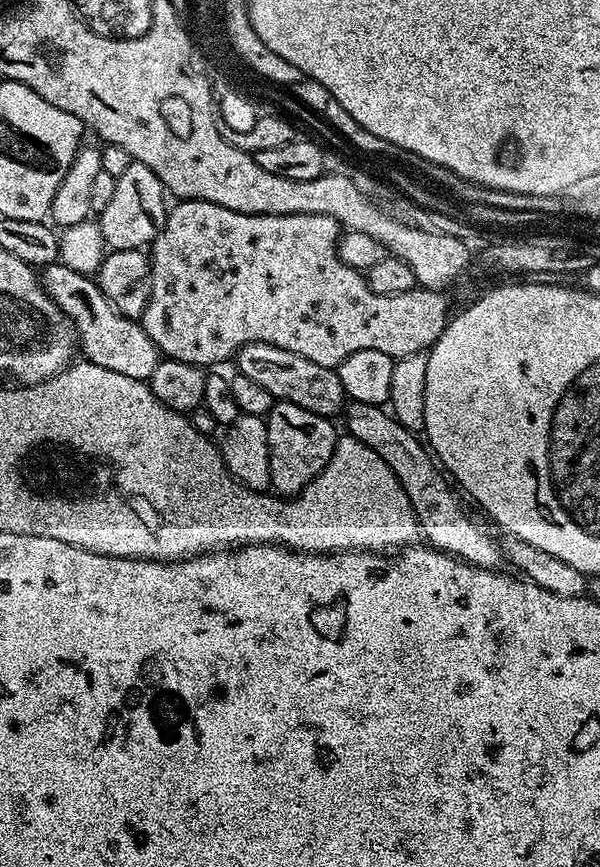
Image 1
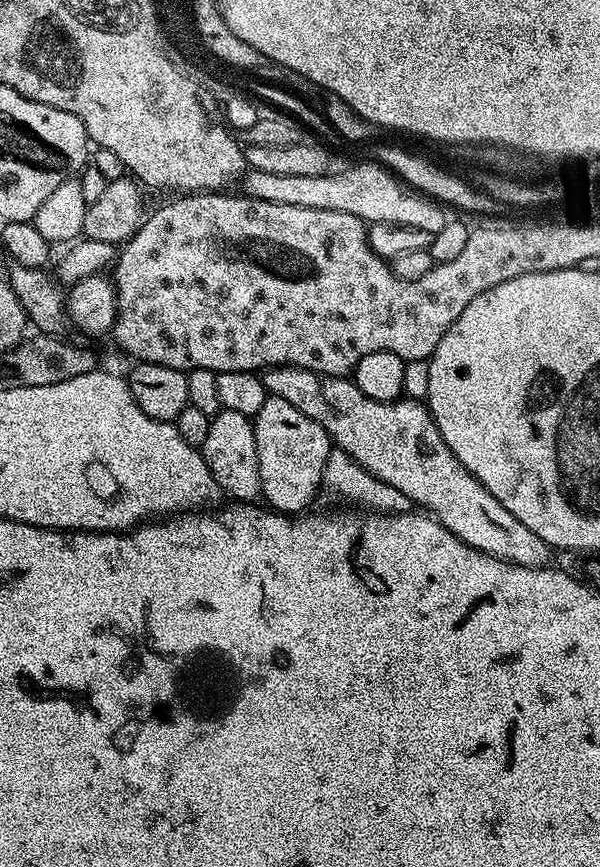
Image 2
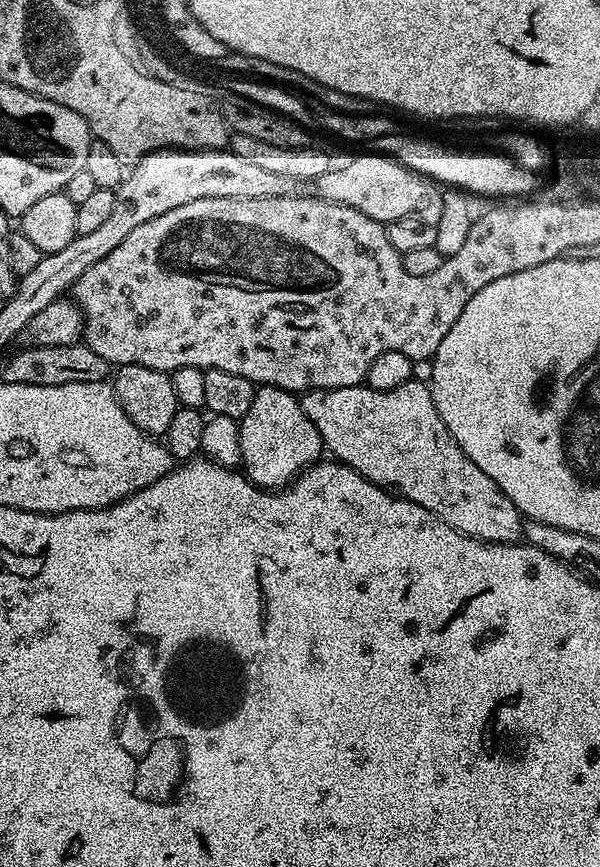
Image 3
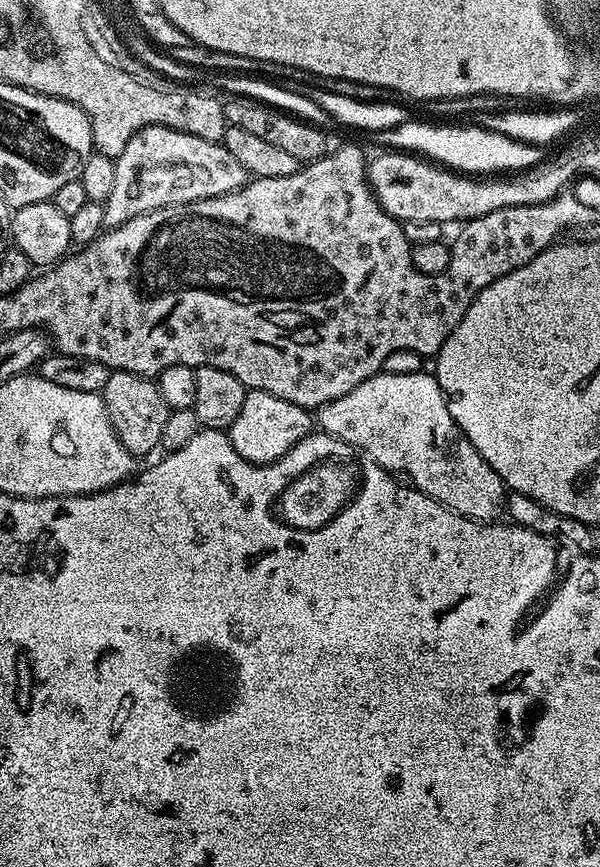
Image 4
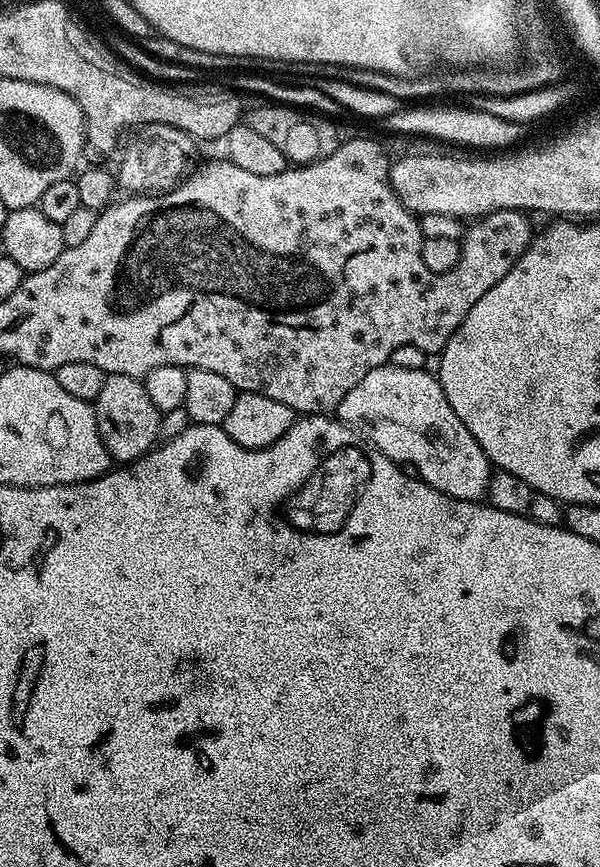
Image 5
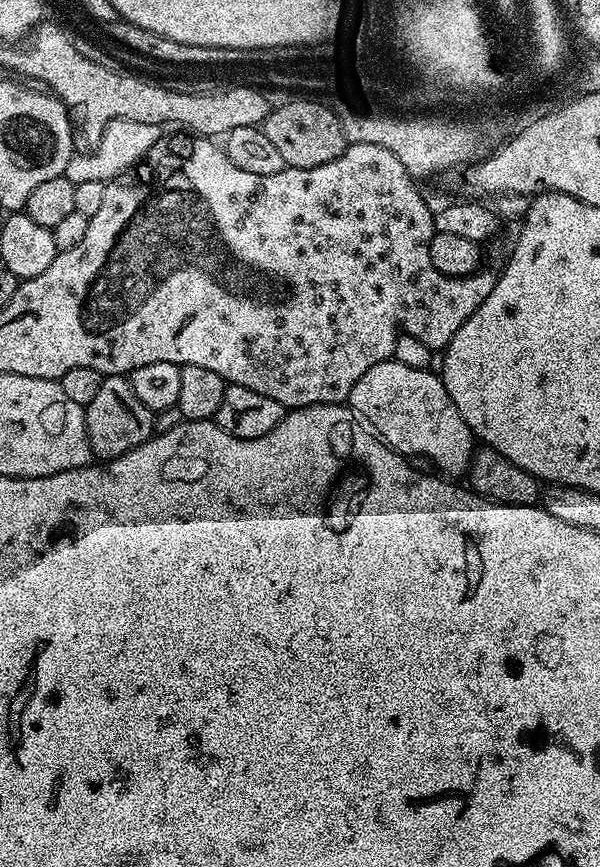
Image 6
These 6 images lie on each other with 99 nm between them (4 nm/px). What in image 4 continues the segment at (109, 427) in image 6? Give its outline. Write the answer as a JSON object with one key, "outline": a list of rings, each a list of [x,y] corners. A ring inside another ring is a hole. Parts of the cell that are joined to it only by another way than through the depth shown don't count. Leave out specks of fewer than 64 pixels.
{"outline":[[[112,370],[109,371],[102,395],[106,414],[110,414],[110,426],[114,426],[114,434],[118,434],[126,450],[130,450],[137,458],[143,458],[147,452],[160,448],[159,439],[170,410],[158,390],[155,379],[133,372]]]}

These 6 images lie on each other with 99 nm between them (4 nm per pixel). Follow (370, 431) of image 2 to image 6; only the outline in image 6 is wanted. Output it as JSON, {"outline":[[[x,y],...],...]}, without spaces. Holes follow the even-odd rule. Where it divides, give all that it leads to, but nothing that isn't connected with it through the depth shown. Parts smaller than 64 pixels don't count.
{"outline":[[[393,359],[383,360],[378,366],[370,366],[370,370],[354,382],[347,403],[357,417],[373,424],[371,427],[391,451],[393,448],[408,456],[425,456],[448,478],[460,478],[467,473],[474,451],[472,431],[462,414],[458,414],[458,406],[454,406],[443,379],[432,370],[402,366],[402,362]]]}

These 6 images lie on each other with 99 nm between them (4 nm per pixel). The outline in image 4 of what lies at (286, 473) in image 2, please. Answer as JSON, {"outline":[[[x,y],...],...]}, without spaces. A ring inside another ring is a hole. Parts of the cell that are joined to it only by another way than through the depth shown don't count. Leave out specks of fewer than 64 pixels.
{"outline":[[[249,390],[246,394],[246,402],[242,402],[242,411],[238,418],[226,429],[230,442],[242,458],[246,458],[251,464],[273,464],[282,454],[290,451],[302,438],[306,438],[314,428],[314,416],[311,411],[302,406],[294,406],[294,402],[286,402],[286,398],[274,398],[274,394],[266,394],[266,390]]]}

